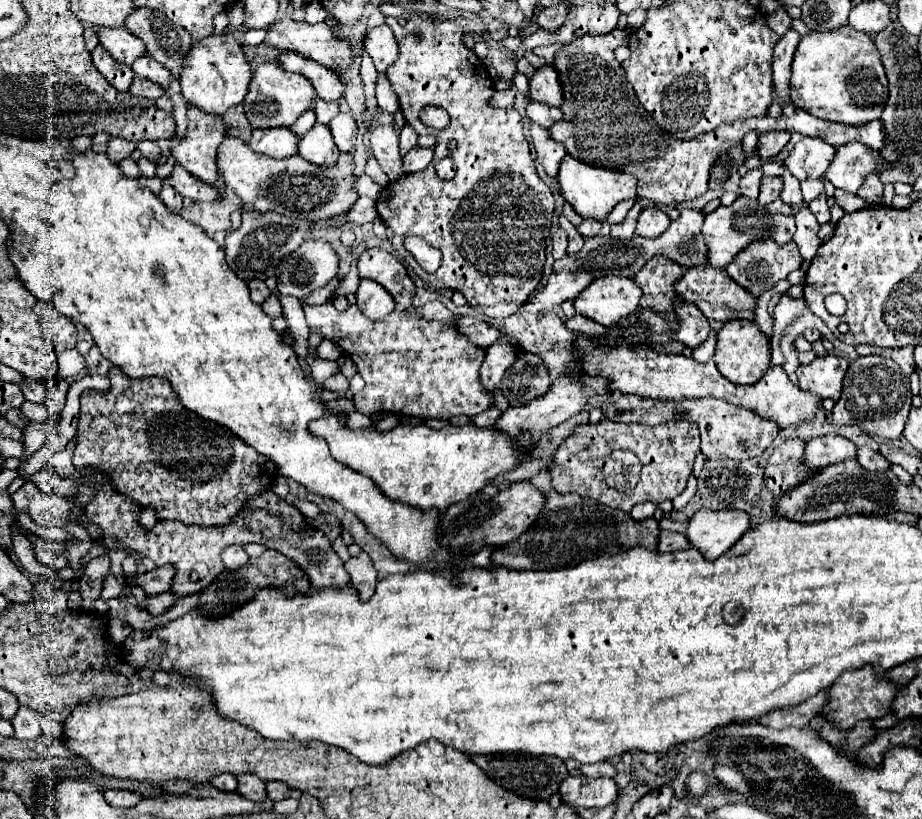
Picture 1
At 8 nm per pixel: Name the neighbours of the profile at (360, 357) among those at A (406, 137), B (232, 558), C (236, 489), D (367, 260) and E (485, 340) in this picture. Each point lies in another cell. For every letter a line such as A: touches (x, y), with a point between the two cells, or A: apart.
A: apart
B: apart
C: apart
D: touches (404, 307)
E: touches (468, 337)

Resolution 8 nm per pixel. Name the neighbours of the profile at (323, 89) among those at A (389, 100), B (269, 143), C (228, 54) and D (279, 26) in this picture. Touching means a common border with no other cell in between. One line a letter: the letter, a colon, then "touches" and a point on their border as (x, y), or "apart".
A: apart
B: apart
C: apart
D: touches (313, 59)

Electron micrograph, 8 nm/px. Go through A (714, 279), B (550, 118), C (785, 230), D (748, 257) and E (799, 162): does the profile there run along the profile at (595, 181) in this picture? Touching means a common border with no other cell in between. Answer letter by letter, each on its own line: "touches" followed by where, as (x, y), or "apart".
A: apart
B: apart
C: apart
D: apart
E: apart

